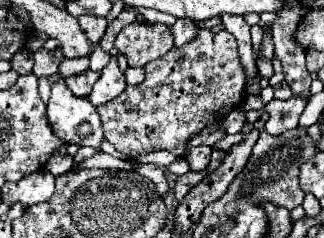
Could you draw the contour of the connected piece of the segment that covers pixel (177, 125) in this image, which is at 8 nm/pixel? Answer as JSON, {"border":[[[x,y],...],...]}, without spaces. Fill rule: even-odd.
{"border":[[[206,28],[198,30],[198,36],[182,48],[172,48],[166,56],[148,62],[146,78],[138,86],[126,86],[120,96],[102,104],[98,110],[106,140],[120,152],[130,156],[150,154],[158,150],[168,150],[174,156],[182,156],[188,150],[188,140],[202,128],[222,122],[228,112],[238,108],[244,100],[244,72],[240,72],[240,58],[236,40],[226,30],[212,32]]]}

